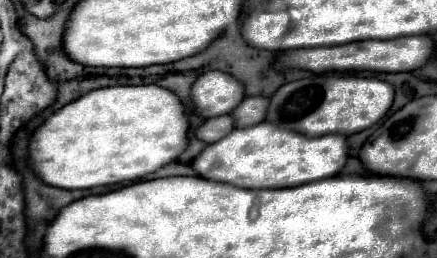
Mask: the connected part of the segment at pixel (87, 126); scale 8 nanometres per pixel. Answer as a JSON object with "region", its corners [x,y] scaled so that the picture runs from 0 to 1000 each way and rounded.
{"region":[[[368,333],[208,349],[121,434],[71,527],[66,628],[94,705],[195,736],[304,705],[396,628],[428,558],[428,457],[410,380]]]}

